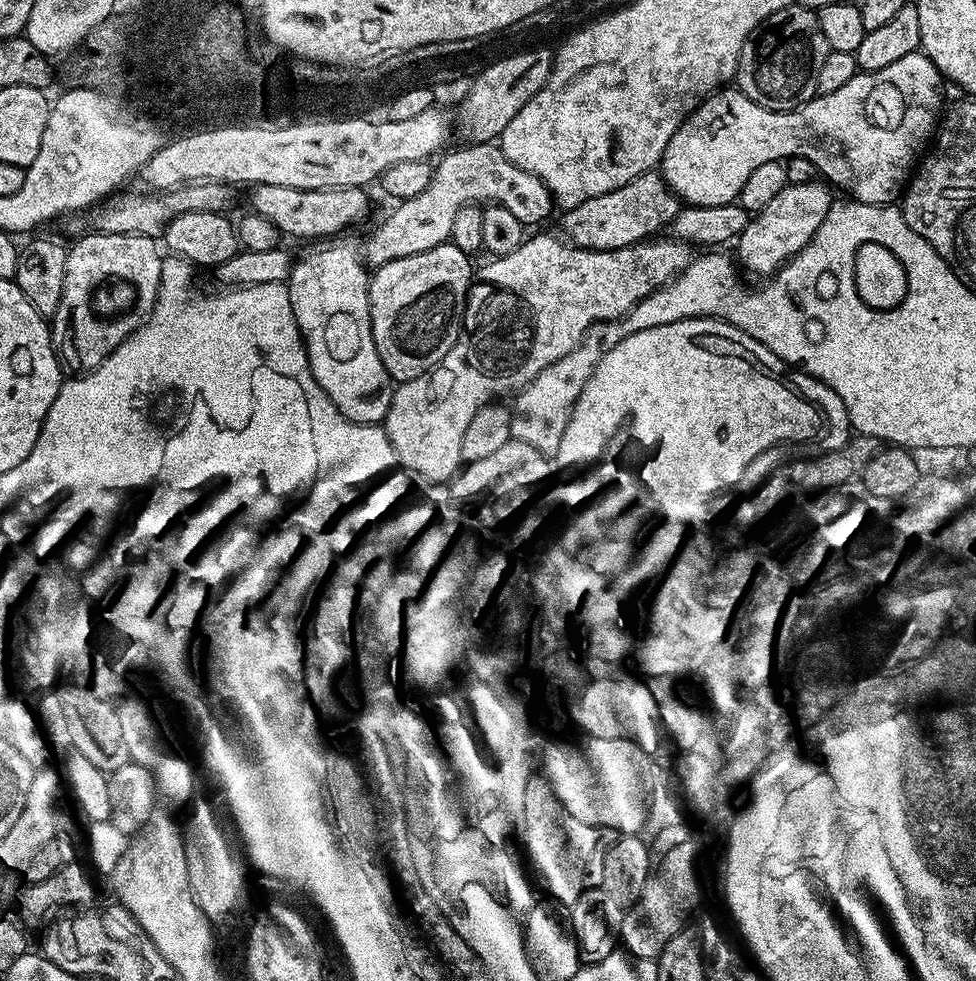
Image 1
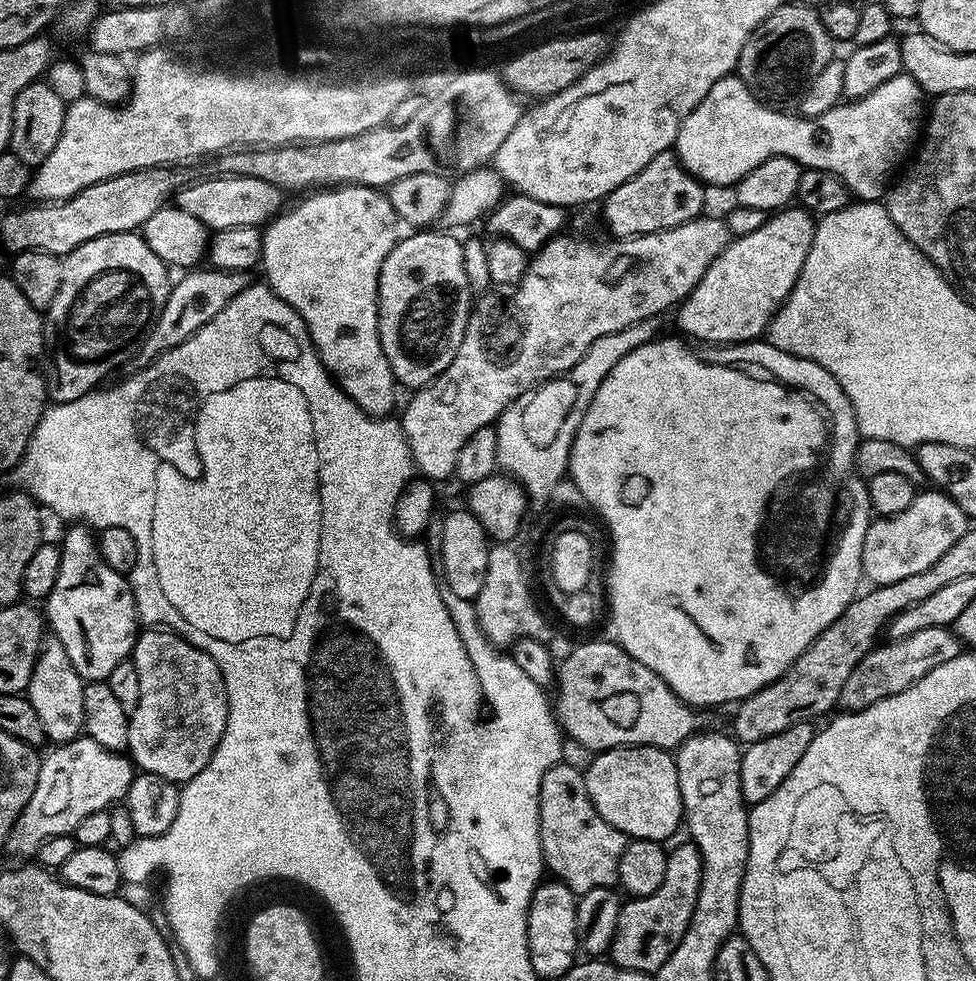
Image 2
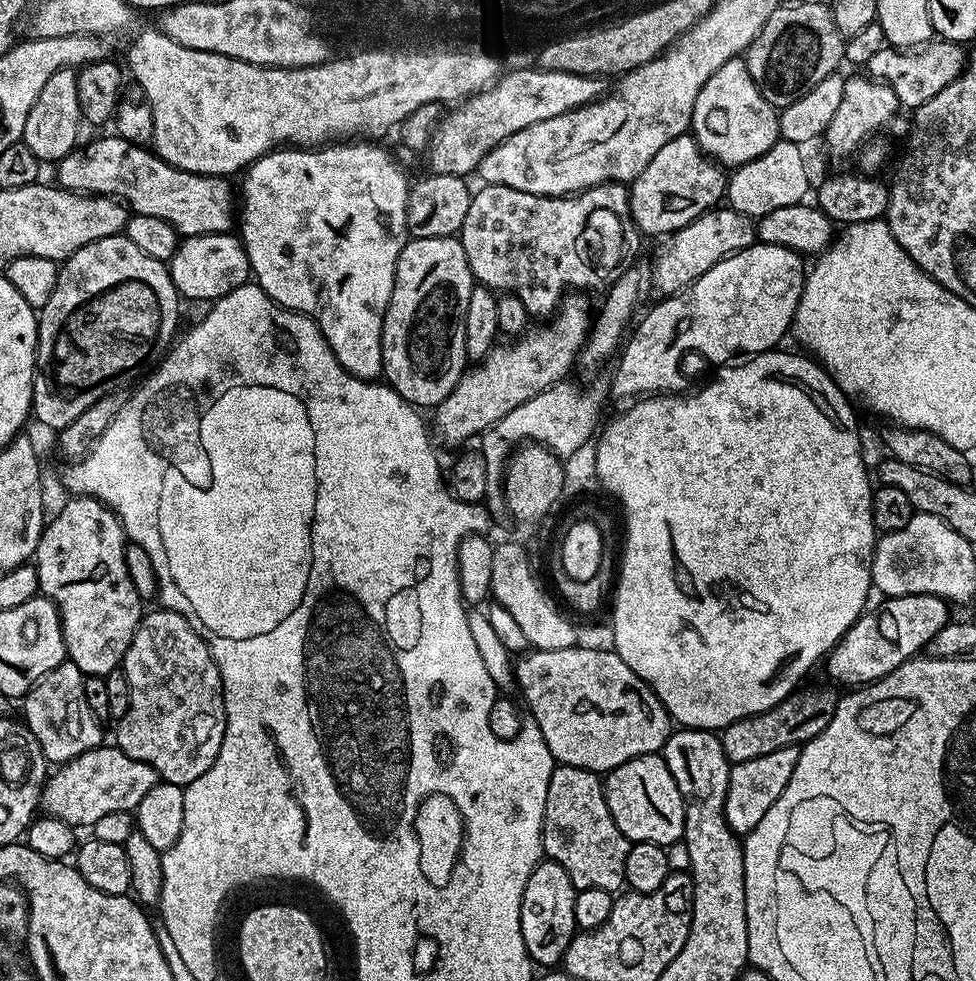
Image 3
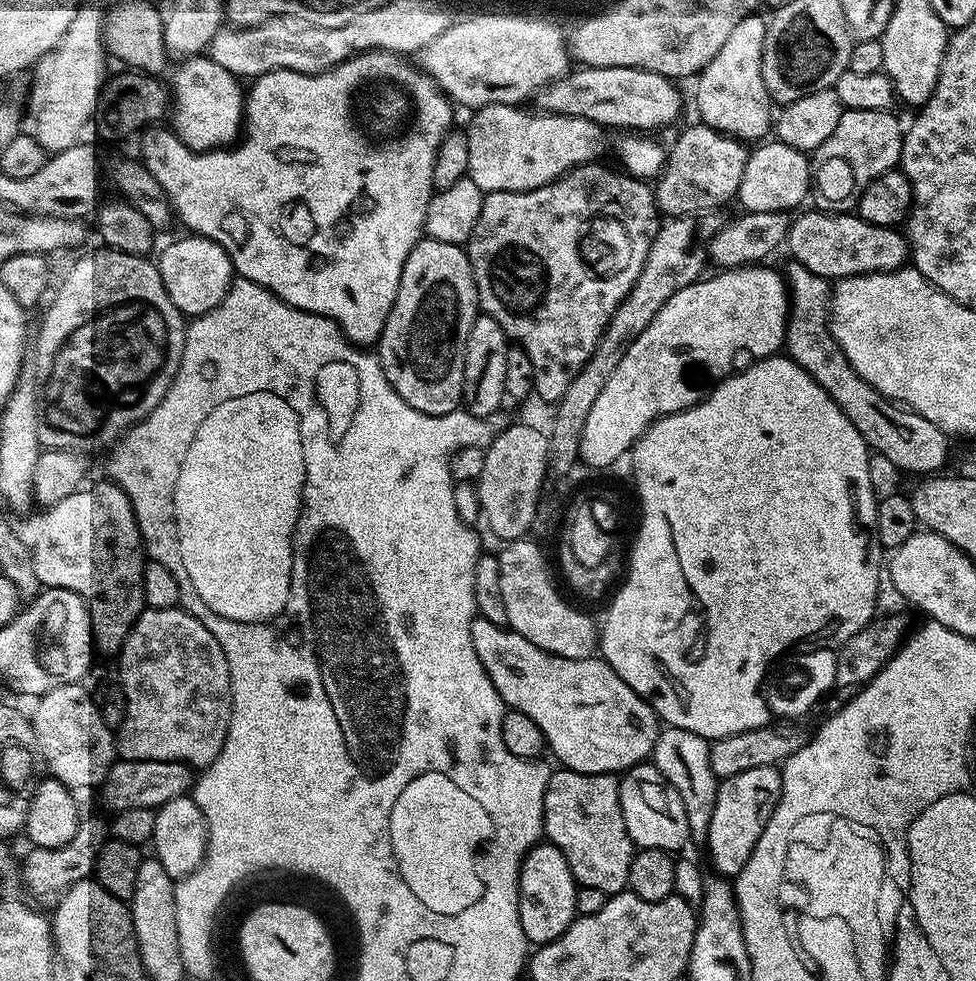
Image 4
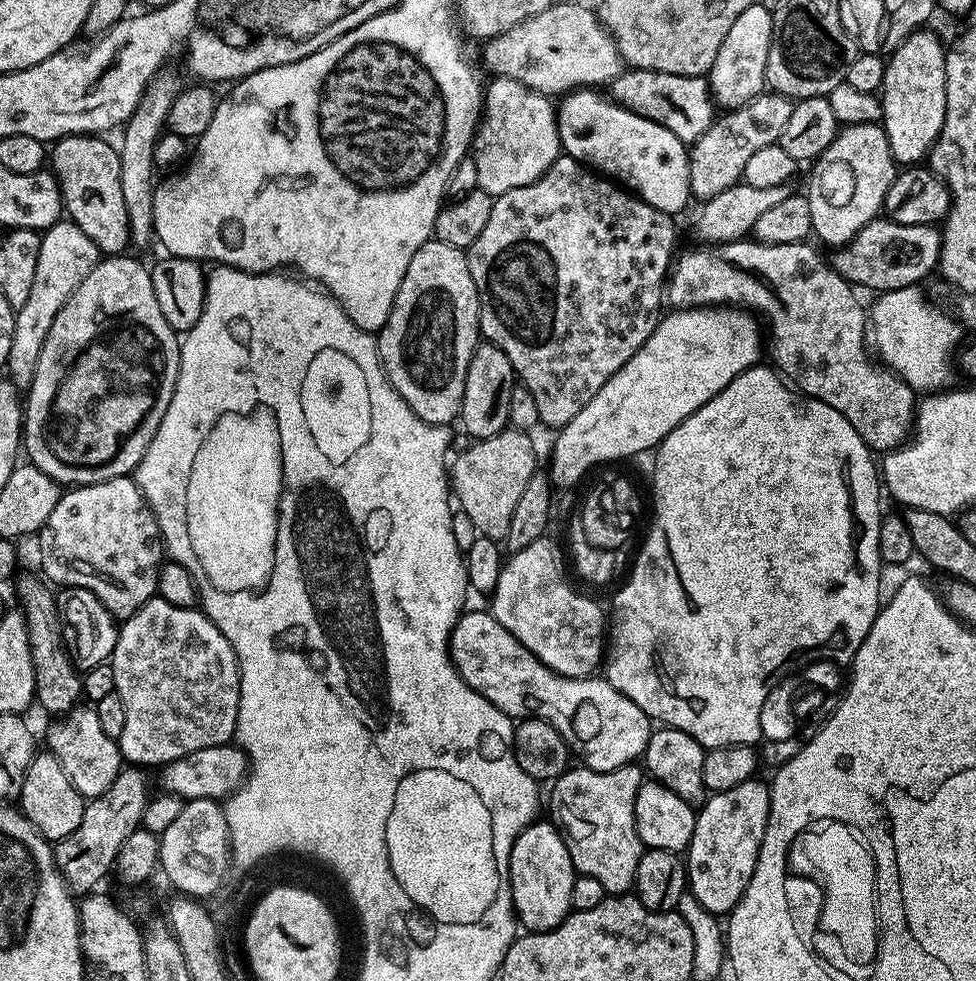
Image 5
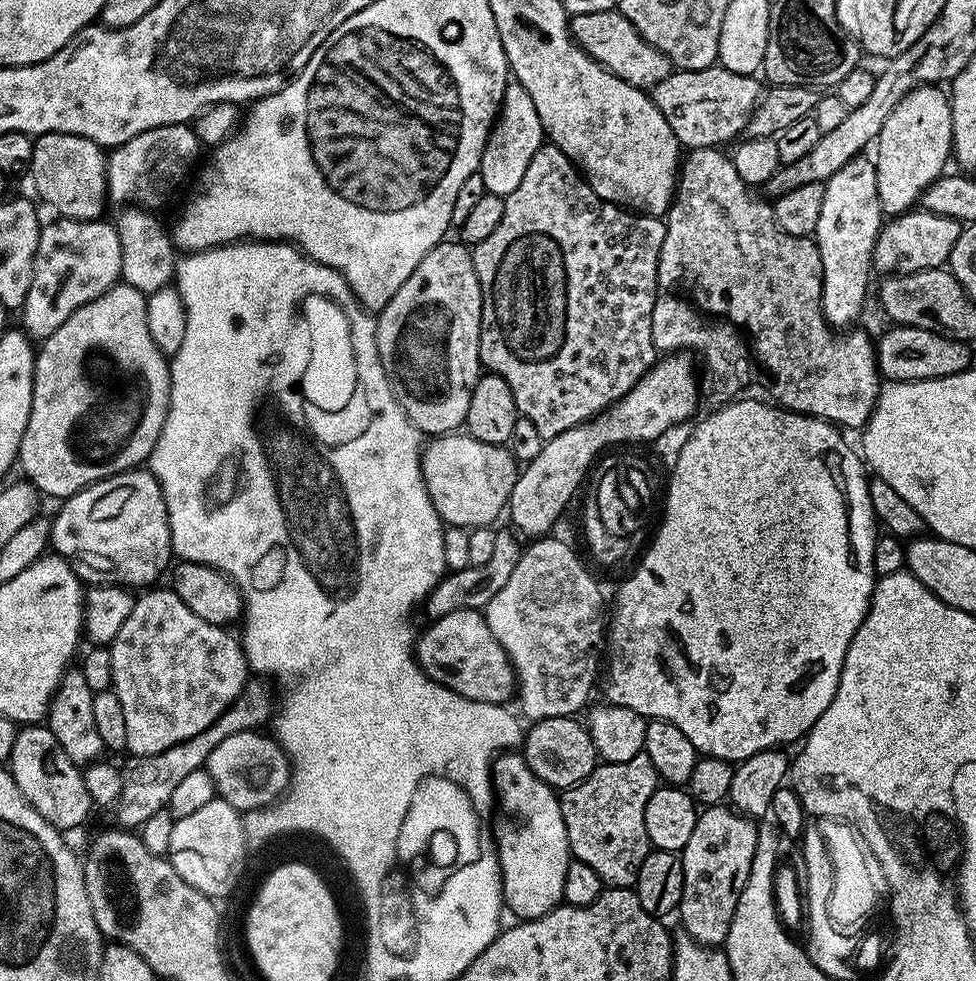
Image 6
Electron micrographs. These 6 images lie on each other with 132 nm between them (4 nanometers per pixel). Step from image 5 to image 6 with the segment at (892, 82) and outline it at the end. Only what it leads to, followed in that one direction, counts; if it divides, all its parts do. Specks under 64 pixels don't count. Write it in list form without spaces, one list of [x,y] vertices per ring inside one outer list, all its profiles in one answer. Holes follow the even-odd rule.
[[[921,86],[910,90],[894,110],[890,110],[890,118],[886,118],[886,126],[876,135],[874,141],[874,159],[878,174],[878,198],[880,211],[885,217],[903,216],[905,212],[915,209],[923,197],[925,188],[929,188],[939,176],[945,175],[944,168],[950,164],[952,156],[952,101],[947,91],[936,86]]]

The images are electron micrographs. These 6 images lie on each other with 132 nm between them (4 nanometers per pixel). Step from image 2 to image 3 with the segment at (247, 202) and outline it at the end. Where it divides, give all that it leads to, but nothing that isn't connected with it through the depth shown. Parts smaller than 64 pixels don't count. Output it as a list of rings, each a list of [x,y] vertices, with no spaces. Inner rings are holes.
[[[115,134],[100,136],[97,140],[90,141],[85,148],[74,147],[68,156],[59,160],[54,170],[56,170],[55,183],[59,187],[71,192],[84,192],[88,196],[111,196],[127,205],[135,215],[149,215],[151,218],[158,218],[168,223],[184,238],[219,232],[231,233],[234,228],[238,200],[237,197],[232,197],[231,179],[223,176],[200,176],[197,172],[175,168],[145,145],[132,144]]]

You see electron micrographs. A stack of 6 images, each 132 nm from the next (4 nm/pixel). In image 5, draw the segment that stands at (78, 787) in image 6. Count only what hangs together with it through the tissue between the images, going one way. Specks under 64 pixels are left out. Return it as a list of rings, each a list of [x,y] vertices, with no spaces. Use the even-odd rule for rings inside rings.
[[[47,750],[37,751],[26,770],[26,778],[22,782],[22,790],[18,797],[18,807],[24,817],[43,834],[44,839],[55,842],[66,838],[66,834],[78,830],[78,822],[82,822],[82,814],[86,797],[74,790],[74,782],[66,778],[66,770],[62,770],[62,762],[54,758]]]

